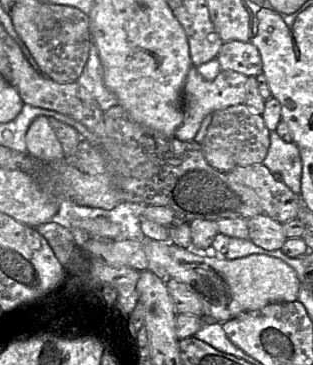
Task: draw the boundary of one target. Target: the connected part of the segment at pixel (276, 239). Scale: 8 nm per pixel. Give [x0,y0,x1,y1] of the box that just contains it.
[248,214,287,251]

